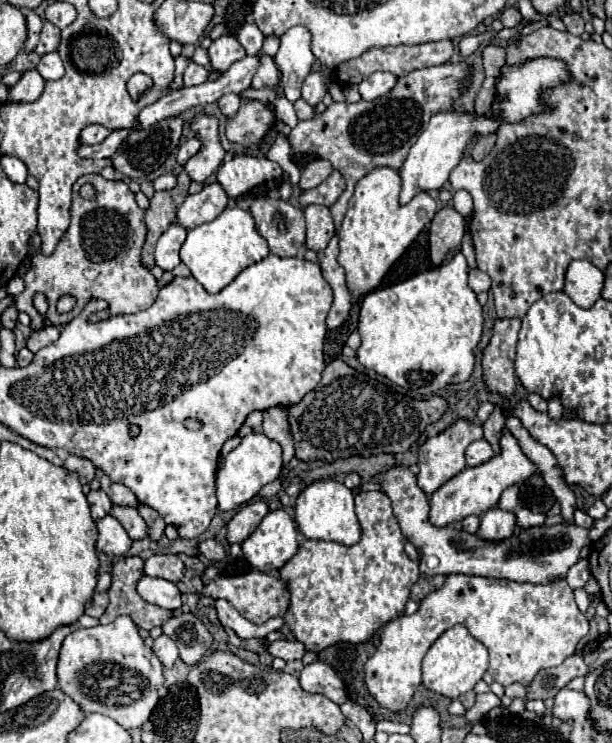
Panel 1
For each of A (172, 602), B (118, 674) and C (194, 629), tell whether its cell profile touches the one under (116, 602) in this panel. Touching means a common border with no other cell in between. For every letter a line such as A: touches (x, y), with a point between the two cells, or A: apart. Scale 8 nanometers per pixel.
A: touches (151, 602)
B: touches (123, 615)
C: touches (169, 618)

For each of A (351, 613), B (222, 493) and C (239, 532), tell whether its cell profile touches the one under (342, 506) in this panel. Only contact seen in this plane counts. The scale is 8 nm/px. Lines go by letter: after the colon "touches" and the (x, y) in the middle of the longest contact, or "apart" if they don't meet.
A: touches (342, 543)
B: apart
C: apart

